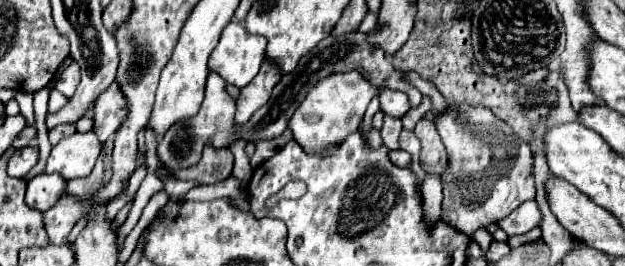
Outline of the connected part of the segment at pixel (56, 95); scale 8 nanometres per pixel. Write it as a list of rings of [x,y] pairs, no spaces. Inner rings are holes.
[[[51,91],[51,97],[49,97],[49,113],[57,113],[61,107],[65,107],[69,103],[69,99],[65,95],[61,95],[59,91]]]

